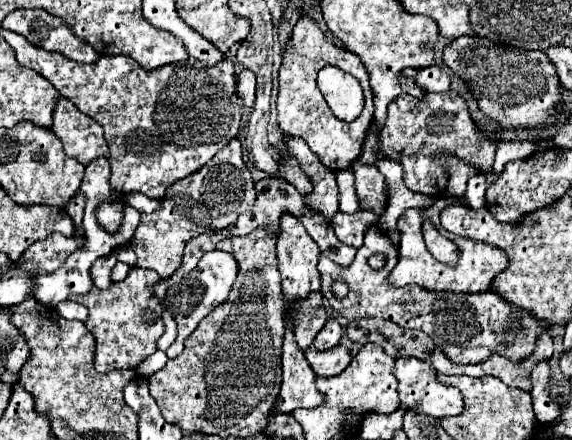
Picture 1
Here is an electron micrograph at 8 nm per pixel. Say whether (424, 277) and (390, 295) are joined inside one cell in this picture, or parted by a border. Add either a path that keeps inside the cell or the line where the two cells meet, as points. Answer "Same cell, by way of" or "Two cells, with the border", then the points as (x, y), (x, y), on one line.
Two cells, with the border (398, 260), (395, 269), (388, 273), (388, 280), (392, 285), (397, 287), (416, 285), (421, 289), (429, 290), (431, 293), (448, 292)

